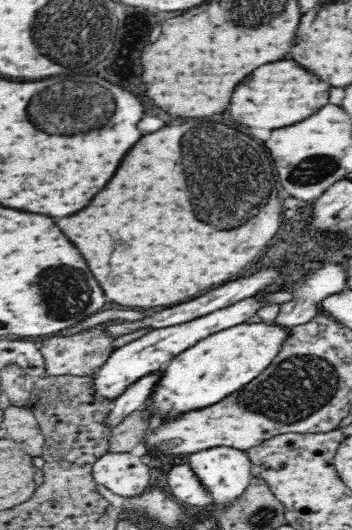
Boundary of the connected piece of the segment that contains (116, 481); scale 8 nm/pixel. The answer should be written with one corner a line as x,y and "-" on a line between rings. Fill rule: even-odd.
108,452
93,466
96,484
122,497
143,493
152,479
150,466
139,452

